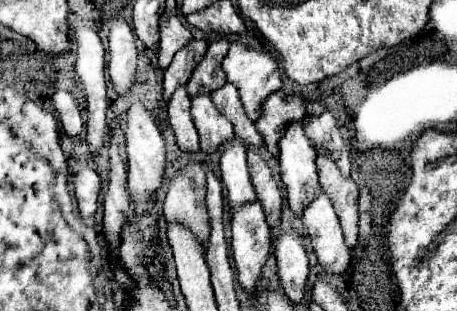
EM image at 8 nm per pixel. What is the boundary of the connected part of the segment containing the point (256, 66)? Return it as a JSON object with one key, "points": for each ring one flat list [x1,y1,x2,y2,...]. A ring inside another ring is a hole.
{"points":[[239,41,231,43,229,53,223,59,223,71,227,75,227,81,237,87,241,101,245,103,245,111,249,111,249,119,253,119,253,121,257,121,261,117,261,103,265,103,265,99,273,91,281,89,281,73,279,73,277,61,263,51,253,51,249,47,241,45]]}

